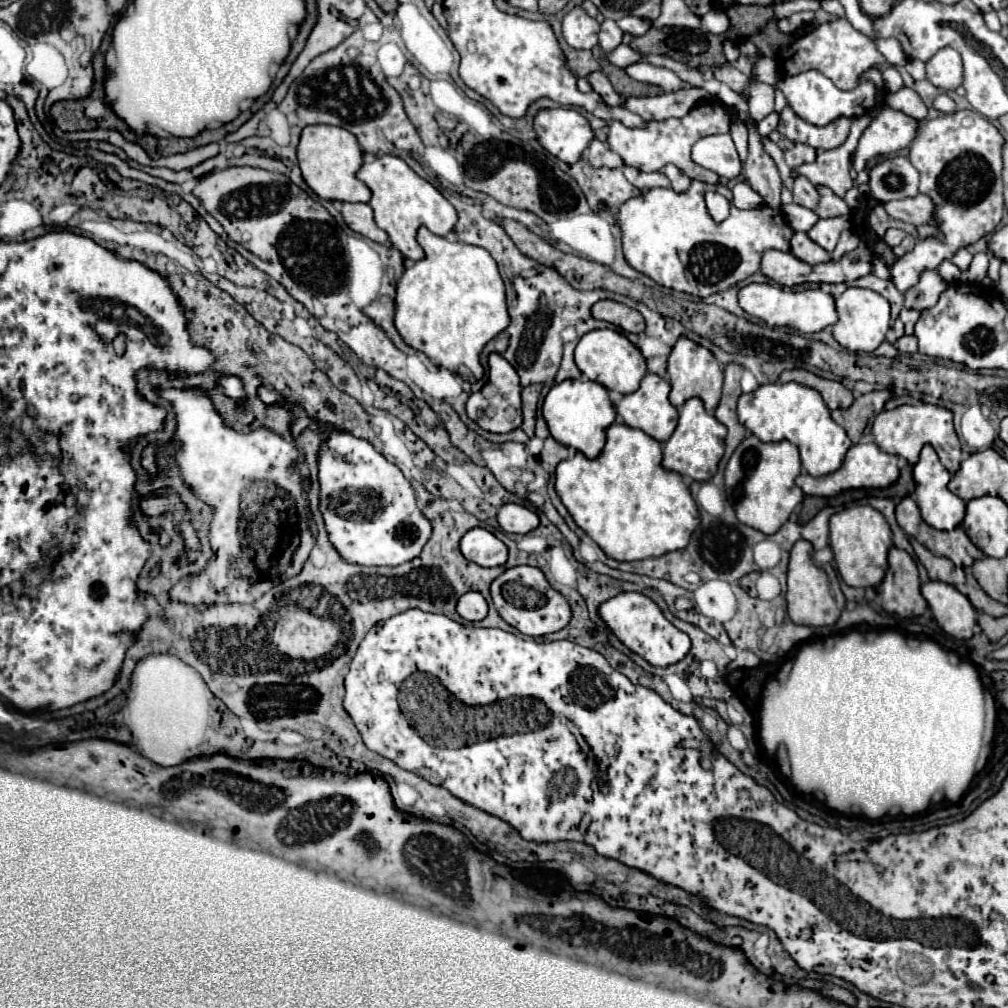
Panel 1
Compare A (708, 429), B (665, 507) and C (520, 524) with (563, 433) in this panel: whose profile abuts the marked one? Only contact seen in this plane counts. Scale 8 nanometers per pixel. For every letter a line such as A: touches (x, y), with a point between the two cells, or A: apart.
A: apart
B: touches (602, 448)
C: apart

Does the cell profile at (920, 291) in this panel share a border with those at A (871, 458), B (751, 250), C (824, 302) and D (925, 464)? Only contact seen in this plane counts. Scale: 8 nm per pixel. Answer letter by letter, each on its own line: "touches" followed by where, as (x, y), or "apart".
A: apart
B: apart
C: apart
D: apart

